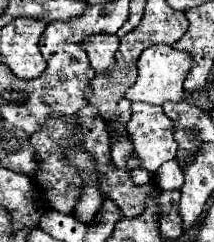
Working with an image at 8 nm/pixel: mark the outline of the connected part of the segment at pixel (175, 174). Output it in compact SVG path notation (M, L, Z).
M175 159L163 163L155 175L155 183L165 191L179 191L183 187L183 173L179 163Z

